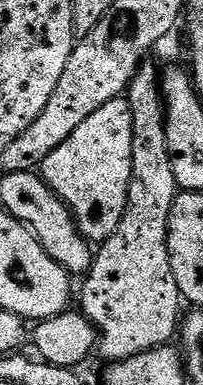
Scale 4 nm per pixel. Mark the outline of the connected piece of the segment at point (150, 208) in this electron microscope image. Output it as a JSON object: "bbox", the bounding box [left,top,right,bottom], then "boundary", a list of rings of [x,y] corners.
{"bbox":[79,63,182,362],"boundary":[[[151,63],[140,66],[132,82],[126,90],[126,100],[134,119],[134,147],[132,148],[132,178],[126,199],[126,211],[122,215],[122,223],[118,223],[118,231],[110,235],[95,250],[92,266],[83,278],[84,286],[79,286],[79,308],[84,316],[92,320],[98,334],[98,353],[105,357],[105,362],[125,361],[139,353],[156,349],[159,345],[169,344],[177,336],[178,322],[181,320],[180,305],[182,298],[180,288],[174,279],[174,267],[170,263],[168,250],[168,224],[170,211],[174,207],[174,199],[178,186],[174,179],[174,167],[170,167],[168,140],[164,130],[164,110],[160,92],[161,74]]]}

